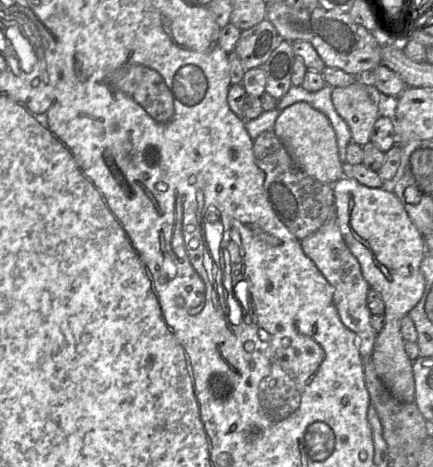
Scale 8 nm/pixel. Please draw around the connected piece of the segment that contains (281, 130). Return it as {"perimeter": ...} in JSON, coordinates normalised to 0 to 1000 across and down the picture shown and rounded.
{"perimeter":[[[684,218],[651,236],[630,278],[681,351],[709,375],[755,394],[771,394],[792,379],[792,347],[783,336],[776,285],[755,248],[714,221]]]}

